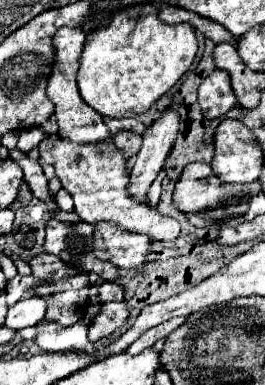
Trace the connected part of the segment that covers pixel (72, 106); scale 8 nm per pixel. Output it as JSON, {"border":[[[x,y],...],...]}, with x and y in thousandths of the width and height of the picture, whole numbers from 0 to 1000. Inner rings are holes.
{"border":[[[223,73],[223,83],[200,94],[200,125],[208,125],[208,161],[192,182],[192,203],[177,218],[177,249],[208,270],[208,296],[223,312],[223,353],[260,369],[374,369],[411,358],[411,338],[389,322],[389,301],[358,291],[336,270],[313,265],[298,234],[291,234],[291,166],[298,166],[298,140],[306,119],[321,109],[321,78],[306,73]]]}

